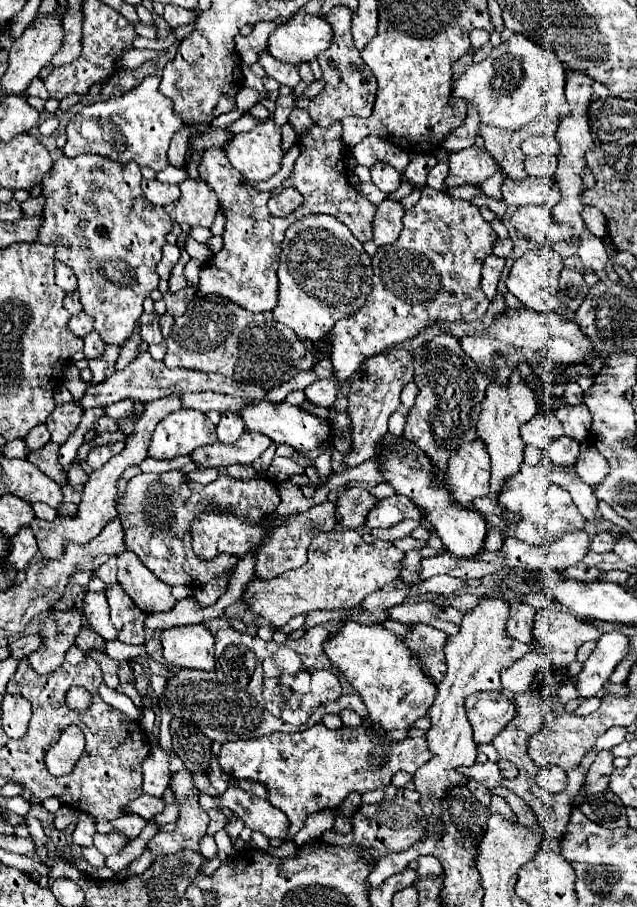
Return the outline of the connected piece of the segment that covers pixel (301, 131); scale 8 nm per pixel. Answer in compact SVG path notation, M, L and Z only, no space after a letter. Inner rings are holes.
M295 107L291 111L291 115L289 115L289 125L293 127L293 131L297 133L297 139L299 139L299 137L303 137L307 133L309 127L313 127L313 121L311 121L311 117L309 117L307 111Z

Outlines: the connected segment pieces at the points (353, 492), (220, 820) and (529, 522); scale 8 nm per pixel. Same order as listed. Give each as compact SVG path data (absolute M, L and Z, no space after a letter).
M363 487L343 489L335 499L335 505L337 505L335 519L337 519L337 523L347 527L347 529L361 527L365 523L369 509L373 509L375 501L377 499L371 497L369 491L363 489Z
M211 809L209 811L209 819L211 821L209 821L209 827L207 827L207 835L215 835L227 823L227 819L223 817L223 813L219 809Z
M521 463L519 473L503 481L503 493L499 493L499 505L511 509L511 513L519 515L519 525L511 525L507 529L507 537L515 537L519 541L531 545L549 543L555 537L561 537L567 527L583 527L585 519L575 509L571 495L559 485L549 481L547 469L543 465L527 465Z

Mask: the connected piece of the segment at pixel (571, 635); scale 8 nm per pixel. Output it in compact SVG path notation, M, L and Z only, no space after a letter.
M541 609L535 615L533 637L539 639L535 651L545 653L553 665L567 667L575 661L575 653L585 641L599 641L601 631L569 611Z

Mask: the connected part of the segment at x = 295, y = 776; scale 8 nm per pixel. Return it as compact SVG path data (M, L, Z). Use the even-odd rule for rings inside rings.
M317 723L311 729L299 731L299 733L273 733L267 737L259 737L259 739L251 739L251 741L235 741L235 743L223 743L221 751L219 751L219 765L221 769L233 777L233 779L253 779L265 785L267 789L267 799L275 801L271 805L275 805L279 811L283 811L289 819L289 837L287 841L291 841L295 837L295 833L305 825L305 819L317 811L325 811L325 809L337 809L343 799L347 799L349 793L367 793L367 791L375 791L381 789L385 785L391 783L393 775L397 771L407 771L407 773L415 773L421 765L425 765L431 757L431 751L427 749L427 739L425 737L407 737L403 741L391 741L389 745L381 745L379 743L379 733L359 725L355 729L349 727L341 727L337 731L327 729L323 723ZM369 755L381 755L387 759L385 767L375 767L369 763Z

